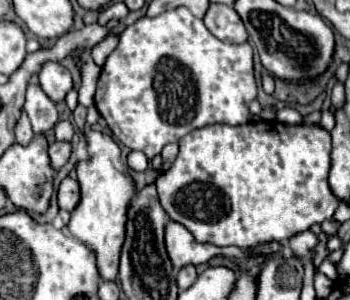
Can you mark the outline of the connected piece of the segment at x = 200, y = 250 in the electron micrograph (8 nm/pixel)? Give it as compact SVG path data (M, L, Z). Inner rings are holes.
M169 221L165 227L165 245L167 253L173 261L175 269L181 269L185 265L199 265L207 263L215 255L221 253L221 249L213 249L209 243L197 243L193 235L177 221Z

